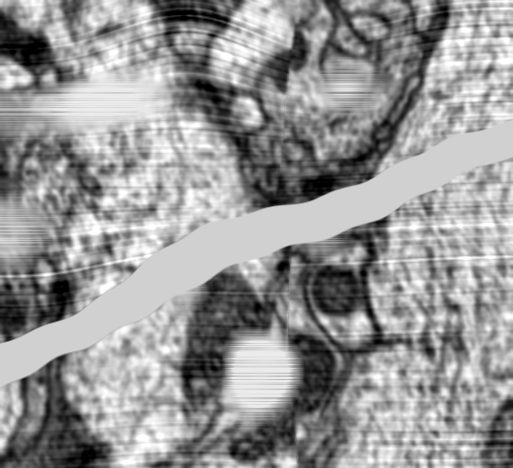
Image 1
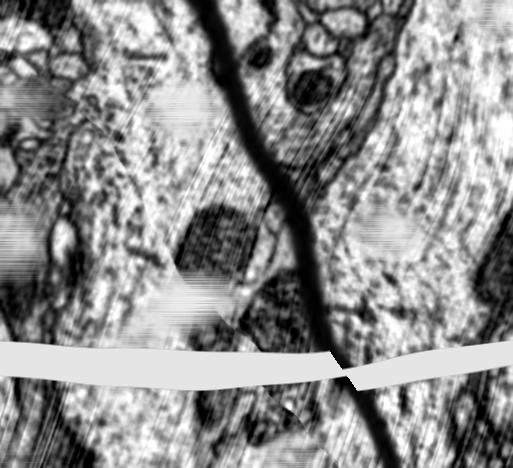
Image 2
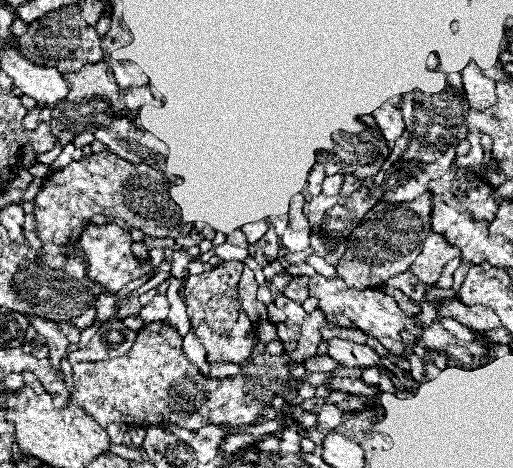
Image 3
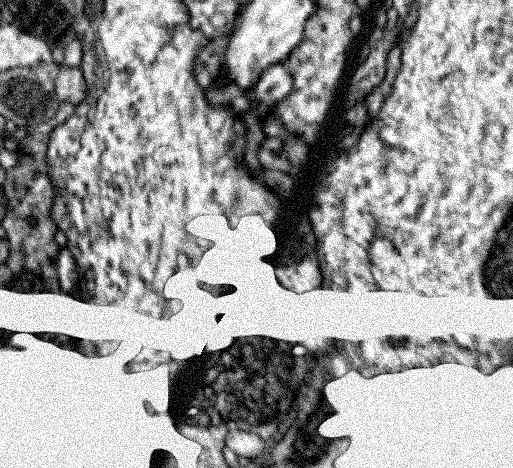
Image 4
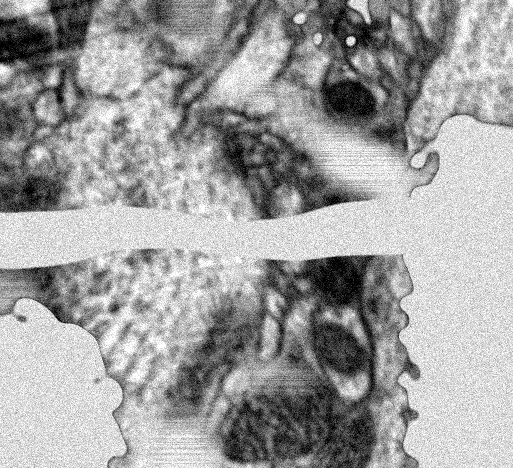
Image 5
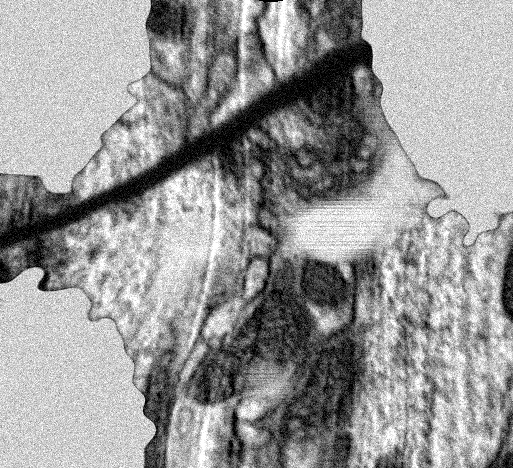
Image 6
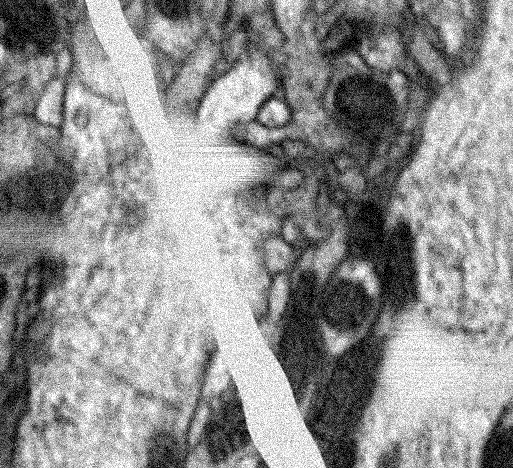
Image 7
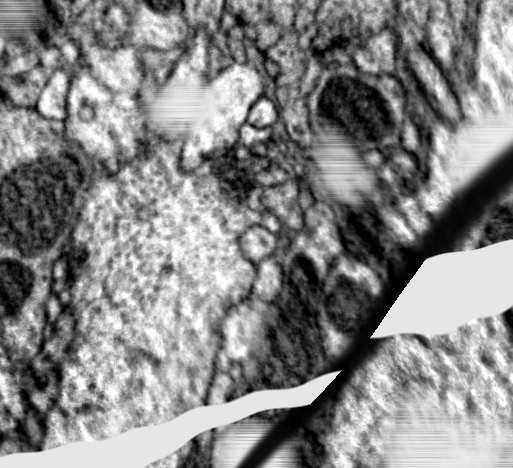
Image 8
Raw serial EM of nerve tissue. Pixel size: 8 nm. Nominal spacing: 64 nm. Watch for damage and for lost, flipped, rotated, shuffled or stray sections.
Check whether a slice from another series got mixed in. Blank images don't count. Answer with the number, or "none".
3

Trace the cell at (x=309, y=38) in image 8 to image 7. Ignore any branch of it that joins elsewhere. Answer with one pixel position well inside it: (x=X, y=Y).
(x=325, y=23)

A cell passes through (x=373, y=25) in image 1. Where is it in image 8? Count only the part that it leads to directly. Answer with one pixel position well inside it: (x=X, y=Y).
(x=429, y=74)

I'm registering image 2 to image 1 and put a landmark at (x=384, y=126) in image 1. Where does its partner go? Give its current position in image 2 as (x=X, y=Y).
(x=349, y=128)

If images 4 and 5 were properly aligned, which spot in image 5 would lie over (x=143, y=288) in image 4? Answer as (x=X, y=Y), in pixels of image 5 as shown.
(x=137, y=311)

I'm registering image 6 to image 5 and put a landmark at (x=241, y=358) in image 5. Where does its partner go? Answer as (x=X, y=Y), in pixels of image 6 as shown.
(x=222, y=302)

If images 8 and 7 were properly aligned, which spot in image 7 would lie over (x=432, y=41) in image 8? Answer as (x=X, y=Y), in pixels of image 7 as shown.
(x=443, y=41)

